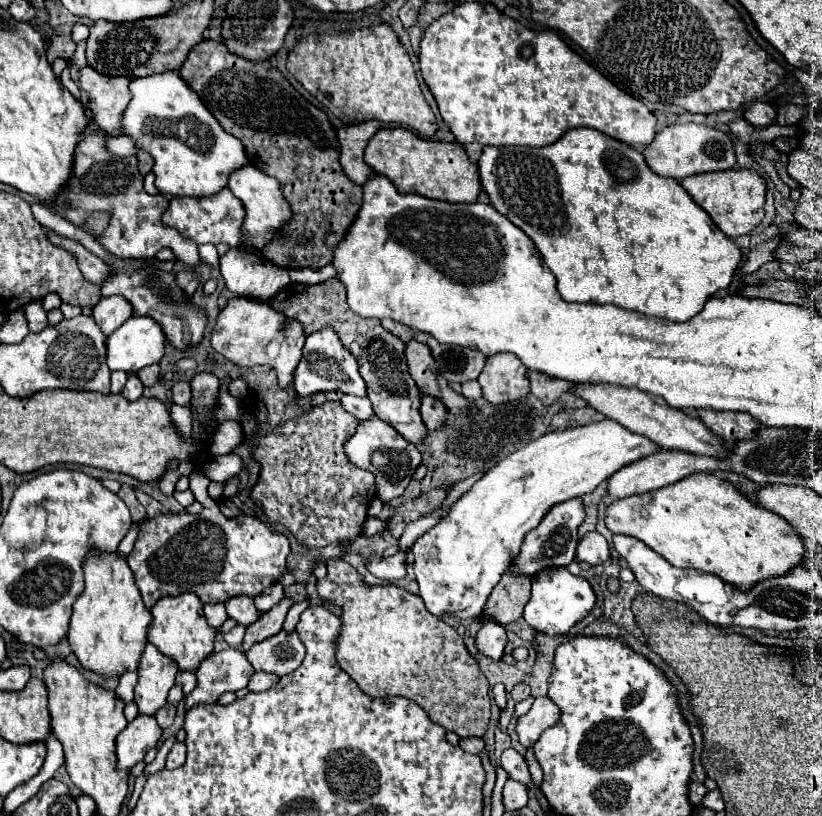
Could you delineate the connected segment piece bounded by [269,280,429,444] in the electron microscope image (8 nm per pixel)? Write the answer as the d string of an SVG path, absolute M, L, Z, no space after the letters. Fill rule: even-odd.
M327 280L325 284L315 286L289 284L273 300L269 300L269 304L287 318L299 320L305 326L305 332L313 332L325 324L331 324L339 332L345 348L359 360L359 370L367 384L367 396L375 414L383 422L391 424L411 444L421 444L427 438L429 430L419 414L421 392L407 370L405 344L397 336L393 338L393 334L387 332L377 318L361 318L353 314L347 304L347 290L339 280Z

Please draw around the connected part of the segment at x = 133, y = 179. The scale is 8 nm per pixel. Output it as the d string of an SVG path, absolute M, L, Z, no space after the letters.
M93 130L89 136L85 136L77 150L75 150L75 168L73 176L59 200L59 208L65 200L73 208L63 212L63 218L67 218L71 224L81 226L91 212L95 210L111 210L111 222L109 230L105 230L99 240L101 244L115 256L119 258L141 258L141 260L151 260L155 258L155 252L161 248L171 248L175 258L185 262L187 266L197 266L199 264L199 250L193 240L185 240L177 230L165 226L161 222L163 212L169 206L169 198L161 194L147 194L143 188L143 176L139 172L137 156L115 156L107 150L105 144L107 136L101 130Z

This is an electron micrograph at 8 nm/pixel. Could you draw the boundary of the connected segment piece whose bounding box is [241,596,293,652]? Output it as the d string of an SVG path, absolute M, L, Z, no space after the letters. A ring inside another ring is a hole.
M285 596L285 598L281 598L281 600L275 604L275 608L271 608L269 612L265 612L265 614L259 618L259 622L247 626L245 638L243 638L243 644L241 644L243 650L247 652L253 644L263 642L263 640L275 636L275 634L283 628L285 614L287 614L287 610L289 610L291 606L293 606L293 600Z

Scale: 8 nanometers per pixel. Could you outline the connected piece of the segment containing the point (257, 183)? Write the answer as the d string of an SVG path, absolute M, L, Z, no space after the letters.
M245 166L245 168L237 170L237 172L233 172L233 176L229 178L229 190L245 206L245 220L243 220L243 226L241 226L245 246L263 250L269 242L283 236L283 228L291 220L293 212L291 212L291 206L285 200L283 192L281 192L281 186L279 186L279 182L275 178L263 174L261 170L253 168L253 166Z

